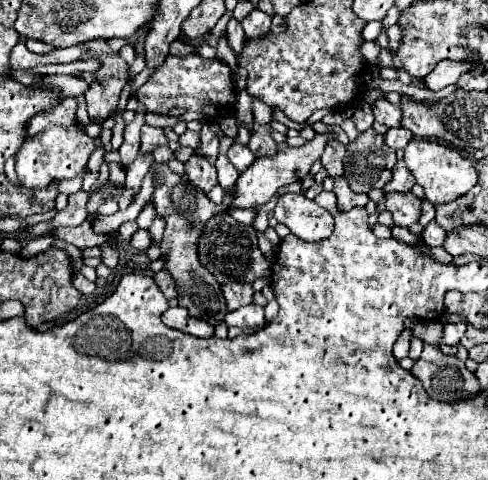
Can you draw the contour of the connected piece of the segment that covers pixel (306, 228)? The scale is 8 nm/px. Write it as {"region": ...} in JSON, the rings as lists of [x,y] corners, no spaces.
{"region":[[[300,193],[280,195],[274,217],[278,223],[286,225],[292,235],[304,241],[322,241],[334,229],[332,215]]]}

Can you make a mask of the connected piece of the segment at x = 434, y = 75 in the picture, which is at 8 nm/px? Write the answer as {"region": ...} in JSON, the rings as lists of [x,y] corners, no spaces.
{"region":[[[442,61],[434,67],[434,71],[430,75],[426,75],[426,87],[432,91],[440,91],[446,85],[454,85],[458,81],[458,75],[462,75],[462,71],[468,71],[470,63],[468,61]]]}

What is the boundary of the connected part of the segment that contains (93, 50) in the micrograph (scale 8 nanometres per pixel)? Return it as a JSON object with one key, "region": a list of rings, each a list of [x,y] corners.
{"region":[[[104,39],[88,41],[84,47],[86,53],[80,57],[80,61],[100,61],[100,67],[96,69],[96,81],[90,83],[88,91],[84,93],[88,115],[108,117],[116,109],[124,85],[130,81],[128,63],[118,55],[118,51],[112,51]]]}

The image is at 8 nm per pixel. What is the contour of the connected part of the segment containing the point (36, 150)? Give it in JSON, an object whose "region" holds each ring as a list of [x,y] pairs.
{"region":[[[46,127],[46,131],[26,137],[24,145],[16,153],[16,173],[24,187],[30,189],[44,189],[52,183],[60,183],[64,179],[82,177],[86,173],[88,157],[94,153],[94,149],[102,147],[100,139],[90,139],[88,133],[82,127]]]}

